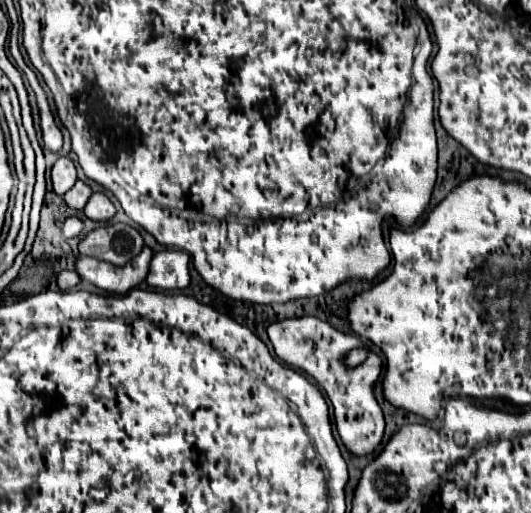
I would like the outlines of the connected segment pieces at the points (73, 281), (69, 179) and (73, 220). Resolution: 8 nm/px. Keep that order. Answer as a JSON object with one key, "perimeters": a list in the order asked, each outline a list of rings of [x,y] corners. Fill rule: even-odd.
{"perimeters":[[[[62,271],[62,273],[58,275],[58,285],[60,285],[60,289],[64,289],[64,291],[74,289],[80,281],[82,281],[82,279],[80,279],[80,275],[78,275],[76,271]]],[[[60,157],[52,167],[52,185],[58,195],[64,195],[76,183],[76,165],[70,157]]],[[[72,215],[72,217],[68,217],[68,219],[64,221],[62,233],[64,233],[64,237],[66,237],[66,239],[70,239],[70,237],[78,235],[78,233],[82,231],[82,227],[84,227],[82,219],[80,219],[80,217],[76,217],[76,215]]]]}

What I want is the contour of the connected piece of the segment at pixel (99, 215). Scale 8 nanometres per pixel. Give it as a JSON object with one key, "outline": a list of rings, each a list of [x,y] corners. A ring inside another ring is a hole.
{"outline":[[[94,193],[84,207],[84,215],[94,221],[110,221],[116,215],[116,207],[104,193]]]}

